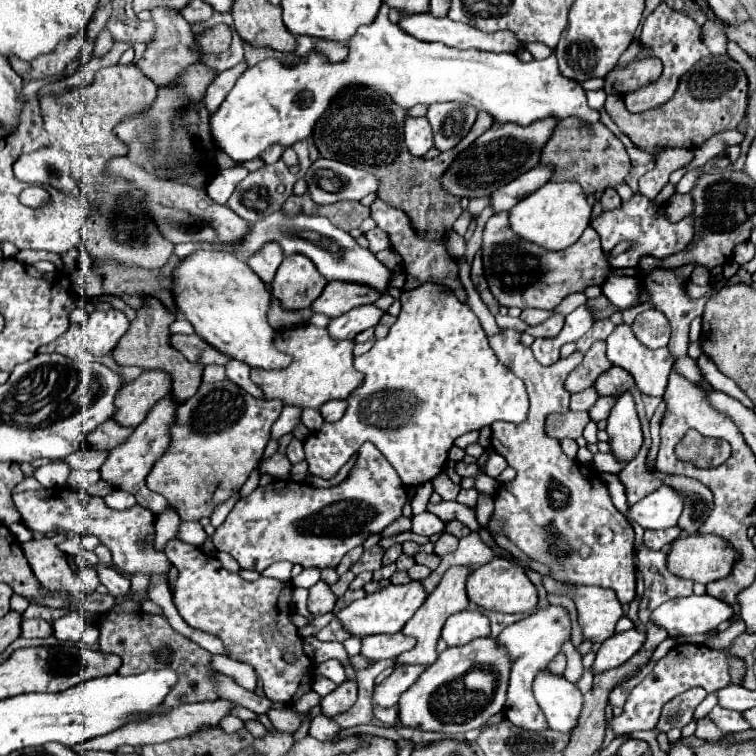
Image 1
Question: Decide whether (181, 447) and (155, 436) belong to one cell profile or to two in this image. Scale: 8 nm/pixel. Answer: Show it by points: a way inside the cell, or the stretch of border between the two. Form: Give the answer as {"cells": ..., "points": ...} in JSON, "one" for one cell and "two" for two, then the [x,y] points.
{"cells":"two","points":[[154,466],[155,463],[157,463],[157,461],[165,454],[165,451],[169,450],[169,445],[172,443],[172,426],[176,423],[177,416]]}

